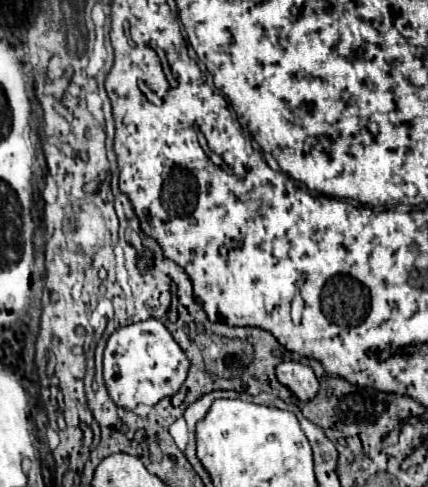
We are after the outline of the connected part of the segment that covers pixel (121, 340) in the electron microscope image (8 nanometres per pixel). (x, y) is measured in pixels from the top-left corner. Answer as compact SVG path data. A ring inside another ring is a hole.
M156 319L118 327L104 349L104 383L112 401L122 409L156 405L160 399L178 393L186 381L190 361L172 339L170 331Z

